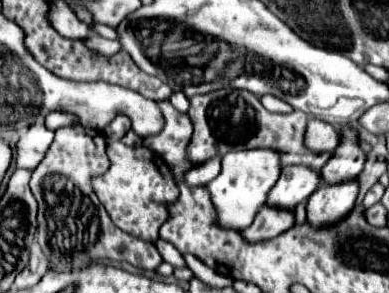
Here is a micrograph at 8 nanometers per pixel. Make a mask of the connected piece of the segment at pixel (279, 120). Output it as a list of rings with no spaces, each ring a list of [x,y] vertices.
[[[223,88],[209,94],[199,94],[191,98],[189,116],[193,120],[195,132],[191,144],[187,146],[187,154],[193,164],[203,164],[215,154],[227,154],[237,150],[237,144],[247,144],[247,148],[273,148],[281,150],[283,166],[287,164],[305,164],[315,170],[321,170],[329,160],[329,152],[315,154],[305,146],[305,130],[309,116],[301,114],[301,110],[293,110],[291,114],[273,114],[267,112],[259,98],[249,90]]]

